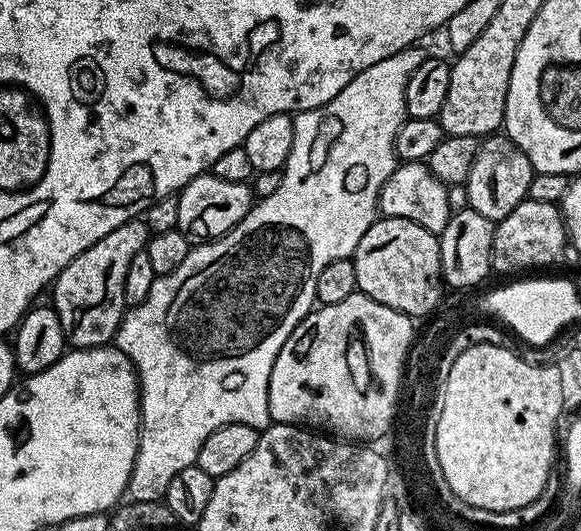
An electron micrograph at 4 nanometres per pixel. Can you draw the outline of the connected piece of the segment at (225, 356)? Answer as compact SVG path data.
M411 46L400 50L384 58L384 62L376 62L376 66L368 66L368 70L356 74L356 78L352 78L352 82L348 82L348 86L344 86L344 90L340 90L340 94L336 94L332 102L307 112L297 113L294 116L292 150L288 154L286 166L280 173L280 179L274 191L261 197L250 209L249 214L235 228L228 230L228 234L209 240L206 244L193 245L188 258L184 258L184 262L180 262L180 266L172 270L172 274L157 276L152 282L152 290L148 290L148 298L144 298L144 302L133 305L123 315L122 324L118 328L116 346L134 363L134 368L138 371L138 387L142 401L142 426L138 434L138 453L125 490L125 495L130 500L136 502L162 500L168 490L168 482L172 482L172 478L176 478L180 470L188 470L188 466L198 463L200 446L204 446L204 438L208 438L212 430L220 430L220 426L225 424L243 424L259 430L270 427L272 421L268 406L268 386L272 366L276 362L276 354L280 354L280 346L288 342L292 330L296 330L298 323L315 307L316 278L320 278L320 270L324 270L328 262L351 259L356 246L360 246L360 238L364 238L368 226L372 226L379 215L378 195L384 182L394 173L396 167L394 155L396 130L400 130L400 126L408 118L404 106L404 86L412 70L416 70L416 66L420 66L420 62L424 62L427 55L427 49L422 49L422 46Z

